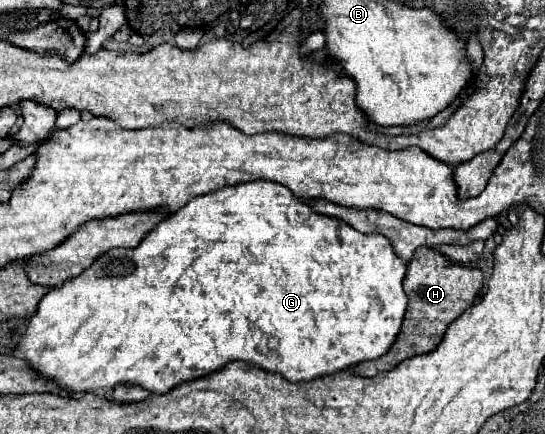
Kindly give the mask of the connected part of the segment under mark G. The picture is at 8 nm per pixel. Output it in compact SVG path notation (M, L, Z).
M253 180L235 186L225 186L211 194L203 194L189 200L177 214L167 216L157 228L153 228L137 248L115 248L109 254L95 260L95 264L87 268L81 276L65 282L59 288L51 288L43 296L37 312L27 320L29 324L25 332L17 334L17 342L21 352L27 356L31 366L37 372L41 372L41 376L55 380L61 388L67 388L71 394L107 392L109 396L117 384L139 384L149 392L165 394L175 386L203 378L233 360L253 362L255 366L267 372L277 372L285 376L289 382L309 382L321 376L335 374L339 370L347 370L359 362L379 358L393 346L407 308L407 296L403 292L405 270L407 264L393 252L393 246L389 244L389 240L385 240L385 236L361 234L343 220L313 212L311 206L295 198L289 188L269 180Z

